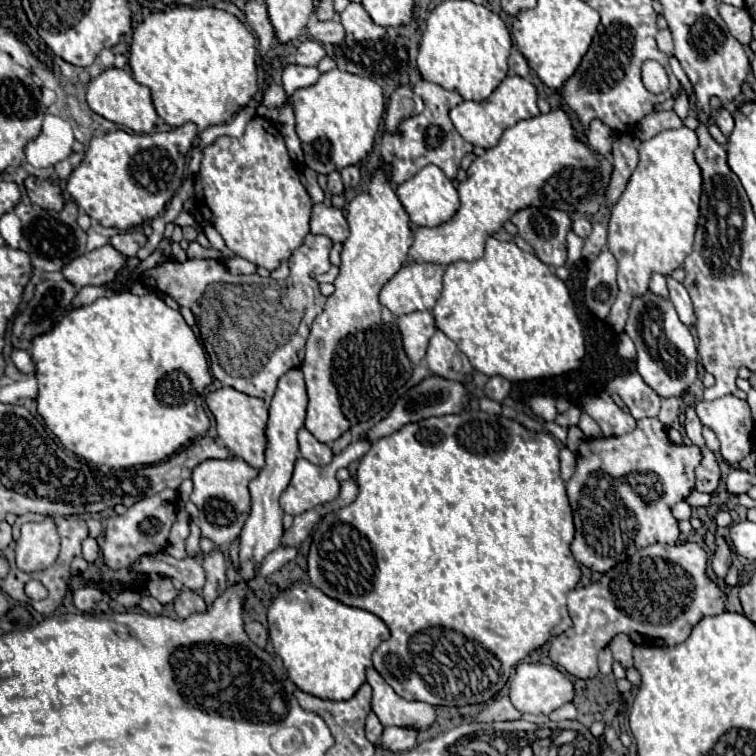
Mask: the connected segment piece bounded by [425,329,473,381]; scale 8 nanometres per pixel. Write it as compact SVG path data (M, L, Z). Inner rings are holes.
M439 329L435 331L435 335L429 341L425 361L435 375L441 375L445 379L463 381L463 377L473 371L471 363L459 351L459 347Z

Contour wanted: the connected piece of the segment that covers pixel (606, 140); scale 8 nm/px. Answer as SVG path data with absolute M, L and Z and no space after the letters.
M593 121L589 135L587 135L587 143L591 147L591 151L595 151L597 155L611 155L611 143L613 143L613 131L609 127L605 127L601 121Z

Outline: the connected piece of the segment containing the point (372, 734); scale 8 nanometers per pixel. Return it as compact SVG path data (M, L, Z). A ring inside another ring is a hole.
M369 713L367 715L367 723L365 723L365 735L367 735L367 739L371 743L377 743L379 737L381 737L381 733L383 733L383 725L379 723L379 719L377 719L375 713Z

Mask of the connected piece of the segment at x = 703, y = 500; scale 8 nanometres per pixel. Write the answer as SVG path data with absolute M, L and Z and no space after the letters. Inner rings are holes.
M691 491L691 495L685 499L691 507L707 507L711 503L711 495L707 493L699 493L699 491Z

